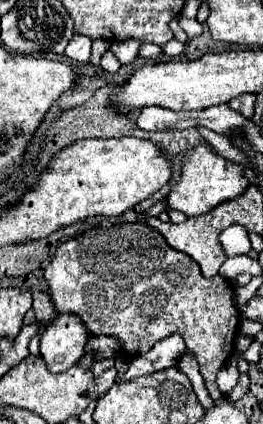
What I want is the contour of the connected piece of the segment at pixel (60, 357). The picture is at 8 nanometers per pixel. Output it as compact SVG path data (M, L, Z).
M57 315L41 333L41 357L53 373L67 371L85 355L87 341L89 329L77 315Z

